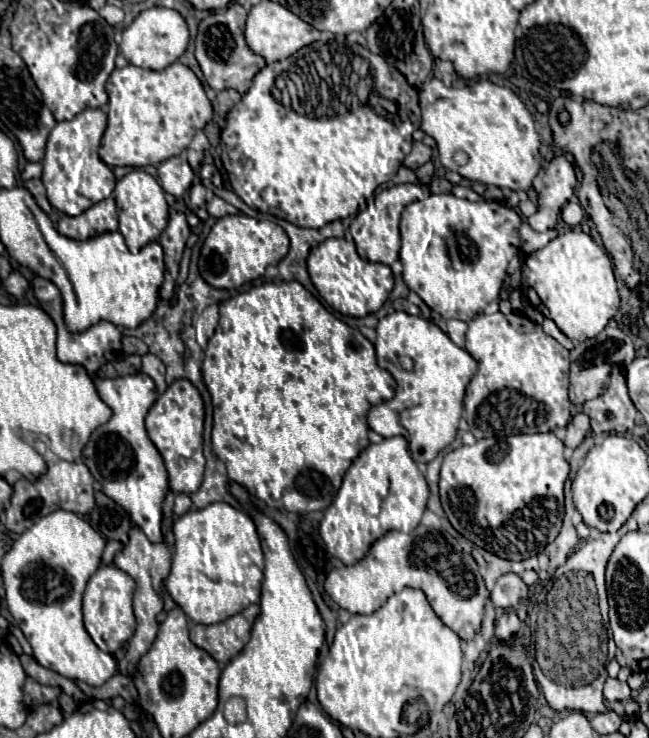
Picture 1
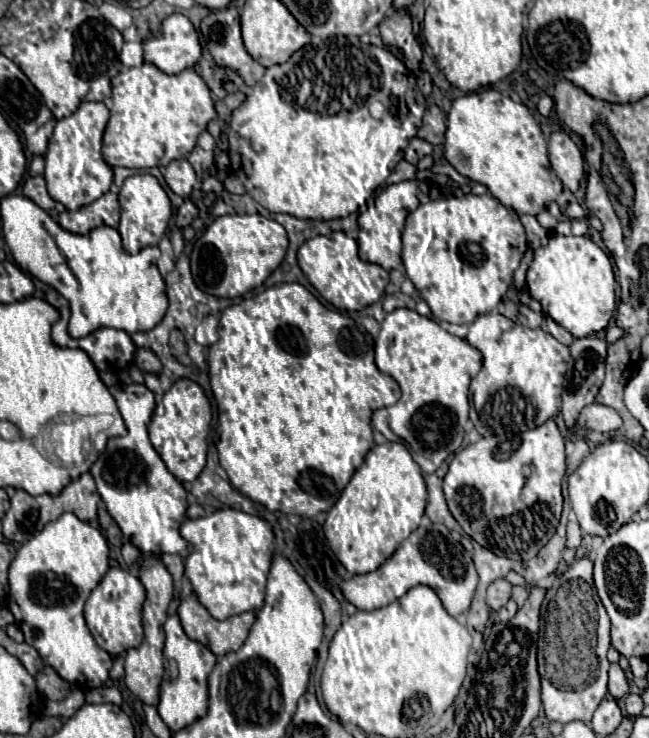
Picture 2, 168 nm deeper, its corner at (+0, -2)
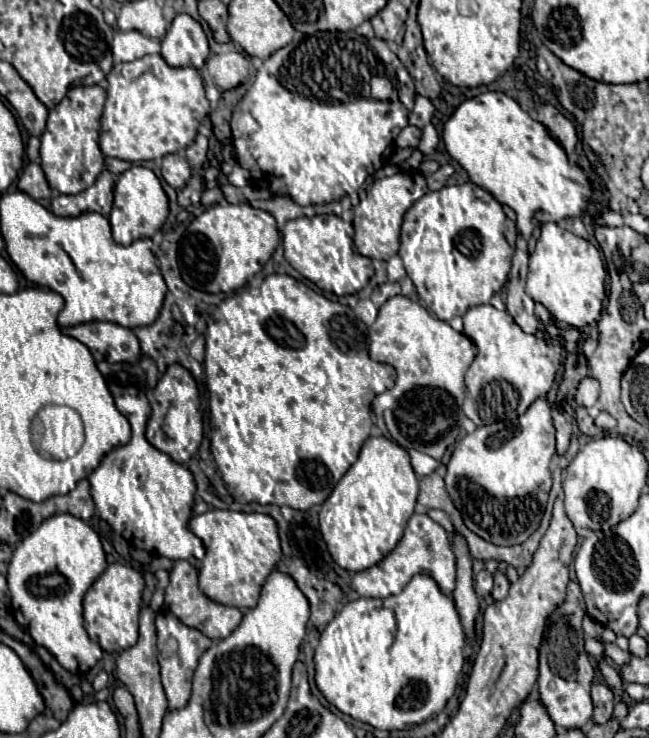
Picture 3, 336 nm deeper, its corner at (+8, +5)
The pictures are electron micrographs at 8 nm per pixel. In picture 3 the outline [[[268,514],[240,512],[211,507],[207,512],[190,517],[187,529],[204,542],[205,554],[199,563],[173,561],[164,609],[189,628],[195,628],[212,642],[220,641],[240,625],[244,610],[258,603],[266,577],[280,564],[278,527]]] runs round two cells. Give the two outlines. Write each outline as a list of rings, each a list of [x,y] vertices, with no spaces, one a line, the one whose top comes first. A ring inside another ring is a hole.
[[[211,507],[207,512],[190,517],[187,529],[204,542],[205,554],[199,563],[198,585],[207,598],[241,610],[252,609],[258,603],[266,577],[280,564],[278,527],[268,514],[240,512]]]
[[[192,560],[173,561],[173,568],[171,569],[169,572],[170,584],[166,587],[164,595],[164,609],[174,614],[185,626],[202,632],[212,642],[217,642],[230,636],[230,633],[240,625],[244,610],[233,606],[224,606],[224,604],[207,598],[199,588],[198,569]]]

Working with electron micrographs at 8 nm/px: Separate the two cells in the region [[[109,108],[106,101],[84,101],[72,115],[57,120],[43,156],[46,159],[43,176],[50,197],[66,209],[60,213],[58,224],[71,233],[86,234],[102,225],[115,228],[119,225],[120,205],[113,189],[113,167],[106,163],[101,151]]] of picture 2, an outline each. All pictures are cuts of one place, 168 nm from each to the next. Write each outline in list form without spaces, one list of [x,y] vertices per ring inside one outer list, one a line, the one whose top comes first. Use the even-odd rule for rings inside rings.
[[[84,101],[72,115],[57,120],[46,154],[43,174],[50,197],[75,212],[113,189],[113,167],[102,155],[104,130],[110,118],[110,105]]]
[[[111,189],[92,203],[79,207],[75,212],[62,211],[57,219],[58,224],[66,231],[77,234],[89,233],[102,225],[117,228],[120,219],[118,201],[117,191]]]

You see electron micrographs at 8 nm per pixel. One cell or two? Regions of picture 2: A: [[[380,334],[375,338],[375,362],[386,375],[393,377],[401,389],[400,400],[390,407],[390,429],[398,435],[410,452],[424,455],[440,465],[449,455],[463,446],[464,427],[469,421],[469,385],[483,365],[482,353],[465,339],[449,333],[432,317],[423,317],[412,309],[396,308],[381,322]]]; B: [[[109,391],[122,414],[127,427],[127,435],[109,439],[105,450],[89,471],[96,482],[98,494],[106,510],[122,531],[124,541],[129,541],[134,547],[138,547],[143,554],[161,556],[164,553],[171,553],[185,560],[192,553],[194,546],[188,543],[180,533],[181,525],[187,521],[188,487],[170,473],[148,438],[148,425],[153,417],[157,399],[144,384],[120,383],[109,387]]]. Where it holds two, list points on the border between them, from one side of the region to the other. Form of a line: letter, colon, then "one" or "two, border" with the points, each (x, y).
A: one
B: one

